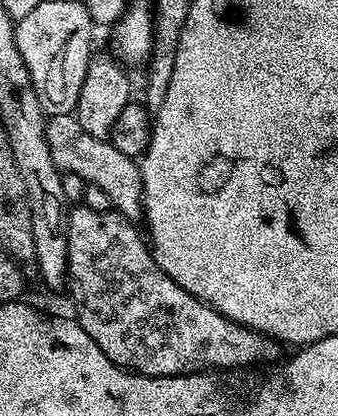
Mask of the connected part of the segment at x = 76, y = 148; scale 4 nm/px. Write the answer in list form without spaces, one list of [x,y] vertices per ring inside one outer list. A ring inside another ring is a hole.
[[[52,114],[47,117],[46,143],[52,152],[52,160],[58,171],[62,174],[80,176],[80,180],[84,180],[87,186],[95,186],[97,190],[104,192],[104,196],[110,198],[111,207],[124,215],[125,218],[138,220],[143,217],[142,167],[135,159],[124,156],[124,152],[120,152],[120,148],[113,146],[107,139],[88,136],[88,132],[84,132],[84,128],[80,128],[78,119],[74,114]]]

